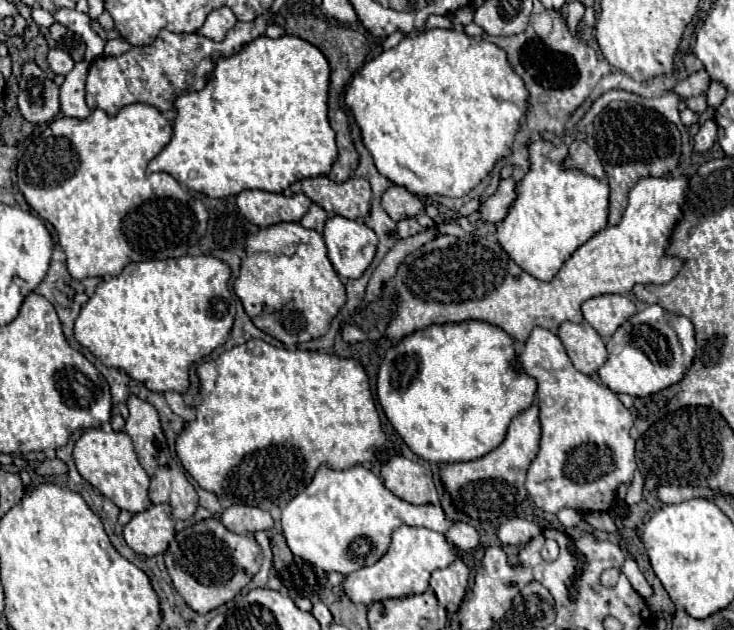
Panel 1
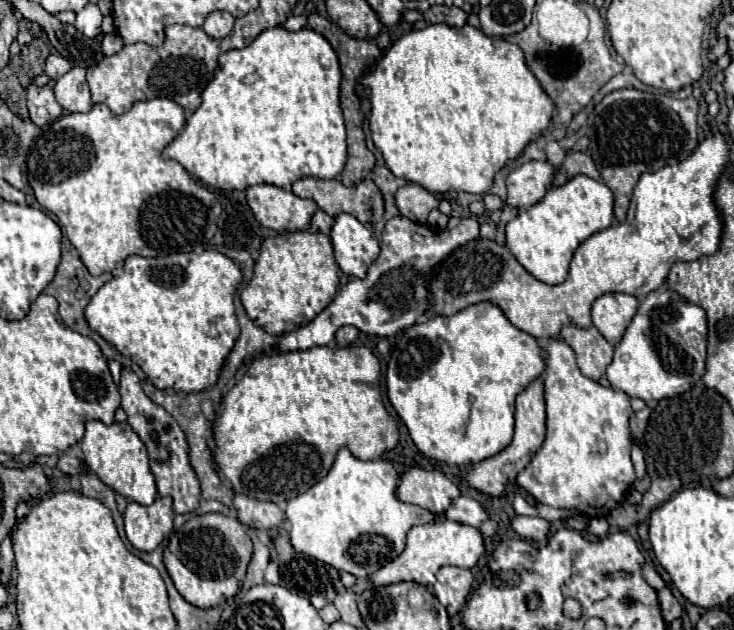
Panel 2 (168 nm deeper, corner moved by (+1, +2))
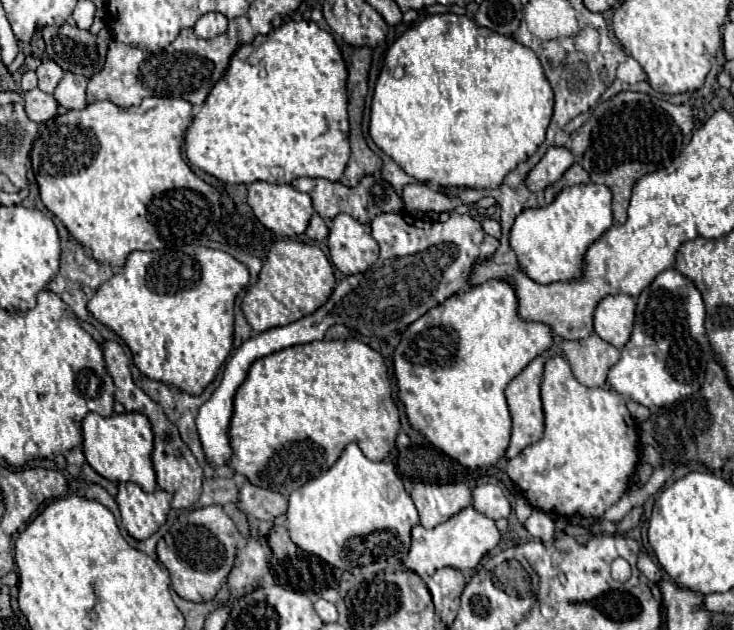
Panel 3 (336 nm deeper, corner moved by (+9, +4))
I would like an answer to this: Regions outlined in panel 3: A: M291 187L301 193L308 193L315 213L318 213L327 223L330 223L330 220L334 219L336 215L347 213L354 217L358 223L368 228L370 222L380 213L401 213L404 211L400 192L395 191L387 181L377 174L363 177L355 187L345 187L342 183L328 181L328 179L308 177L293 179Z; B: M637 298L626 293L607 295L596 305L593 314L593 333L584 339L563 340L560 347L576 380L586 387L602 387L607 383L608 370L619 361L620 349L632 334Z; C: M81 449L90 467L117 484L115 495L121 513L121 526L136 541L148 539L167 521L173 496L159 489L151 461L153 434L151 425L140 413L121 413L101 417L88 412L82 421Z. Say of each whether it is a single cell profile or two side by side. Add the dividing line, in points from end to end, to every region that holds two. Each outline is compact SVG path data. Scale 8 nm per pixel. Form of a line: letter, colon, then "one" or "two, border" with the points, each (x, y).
A: one
B: two, border (593, 332), (606, 341), (619, 349)
C: two, border (117, 484), (126, 481), (133, 482), (145, 492), (152, 492), (157, 489)

